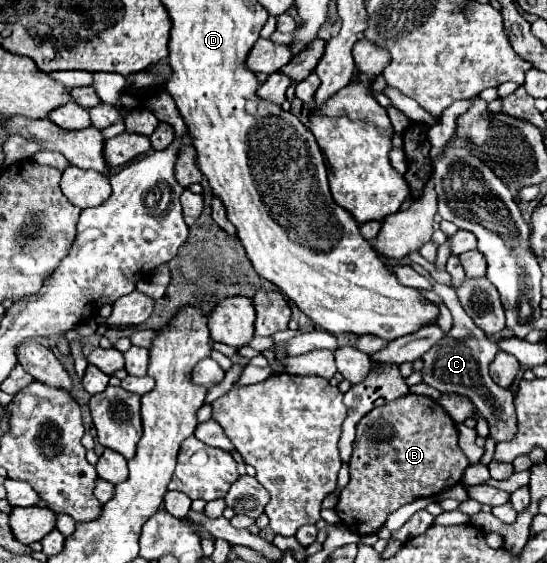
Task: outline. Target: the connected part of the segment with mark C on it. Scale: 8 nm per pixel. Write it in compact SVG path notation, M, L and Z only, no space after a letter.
M429 278L429 280L433 282L433 292L437 292L437 294L443 298L443 304L451 310L451 314L453 314L453 328L445 334L445 338L441 340L441 344L433 346L427 354L423 354L423 362L425 362L425 366L423 366L423 370L421 370L423 382L429 384L429 386L433 386L433 388L437 388L439 392L449 392L449 394L467 396L467 398L475 404L477 412L487 420L487 424L489 424L489 438L493 438L495 442L507 442L509 438L515 438L515 434L517 434L517 416L515 416L511 392L509 392L507 388L499 388L499 386L491 380L491 376L489 376L489 364L491 364L491 360L493 360L495 354L497 354L495 342L493 342L481 328L477 328L475 322L465 314L465 310L463 310L461 304L457 302L457 294L455 294L453 288L443 286L443 284L437 284L433 278Z

